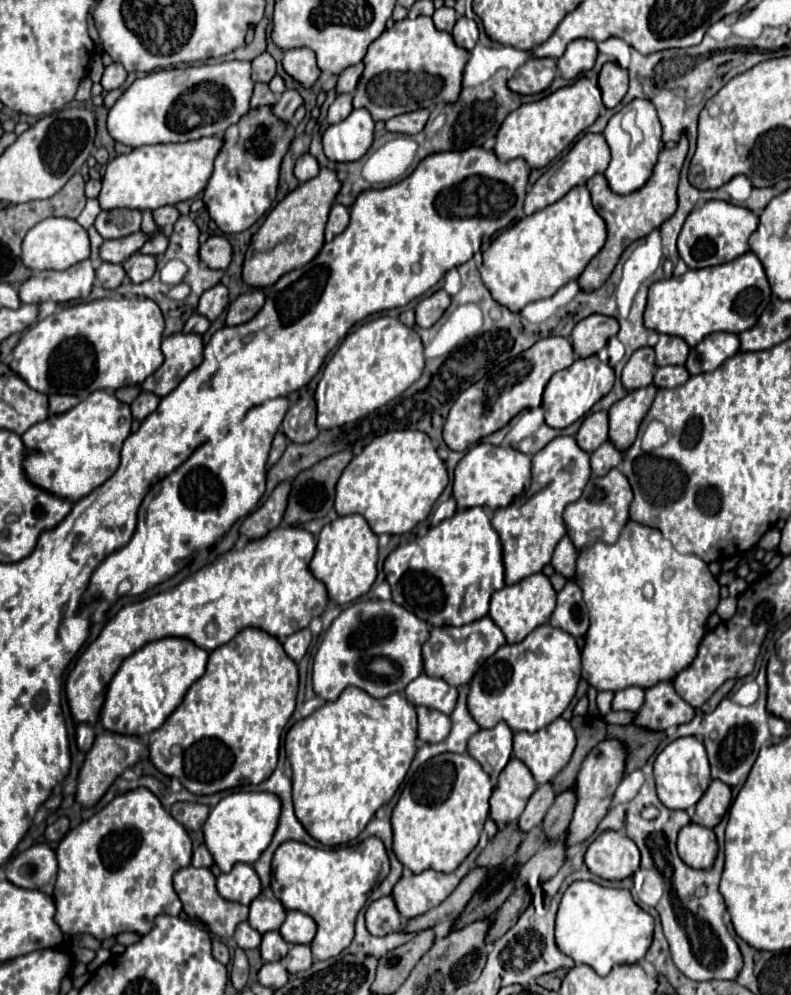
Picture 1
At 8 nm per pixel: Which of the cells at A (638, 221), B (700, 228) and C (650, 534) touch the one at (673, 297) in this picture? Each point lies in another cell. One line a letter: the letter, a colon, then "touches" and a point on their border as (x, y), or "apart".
A: apart
B: touches (720, 264)
C: apart

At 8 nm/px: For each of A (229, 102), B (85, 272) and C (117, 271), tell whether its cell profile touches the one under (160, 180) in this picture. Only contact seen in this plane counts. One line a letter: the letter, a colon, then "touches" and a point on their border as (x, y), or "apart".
A: touches (178, 142)
B: apart
C: apart

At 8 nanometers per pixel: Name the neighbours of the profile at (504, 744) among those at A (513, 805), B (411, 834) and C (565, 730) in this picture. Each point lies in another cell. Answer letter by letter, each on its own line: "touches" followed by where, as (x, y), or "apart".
A: touches (501, 771)
B: touches (482, 767)
C: touches (512, 744)

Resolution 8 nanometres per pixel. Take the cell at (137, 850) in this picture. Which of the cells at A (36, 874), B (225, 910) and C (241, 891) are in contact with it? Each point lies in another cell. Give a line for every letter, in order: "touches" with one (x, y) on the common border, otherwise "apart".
A: touches (57, 870)
B: touches (174, 888)
C: apart

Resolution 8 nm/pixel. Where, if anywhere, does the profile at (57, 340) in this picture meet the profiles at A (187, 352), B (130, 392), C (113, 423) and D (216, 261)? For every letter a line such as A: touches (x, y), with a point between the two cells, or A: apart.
A: touches (160, 364)
B: touches (126, 386)
C: touches (95, 391)
D: apart

